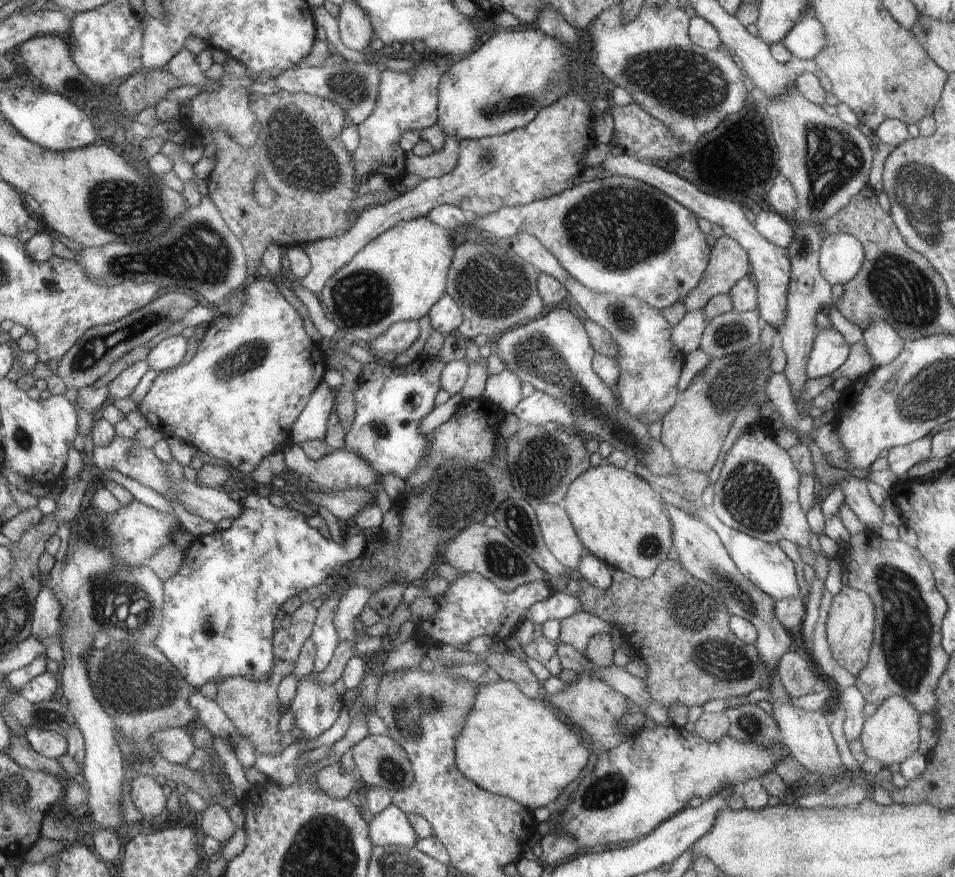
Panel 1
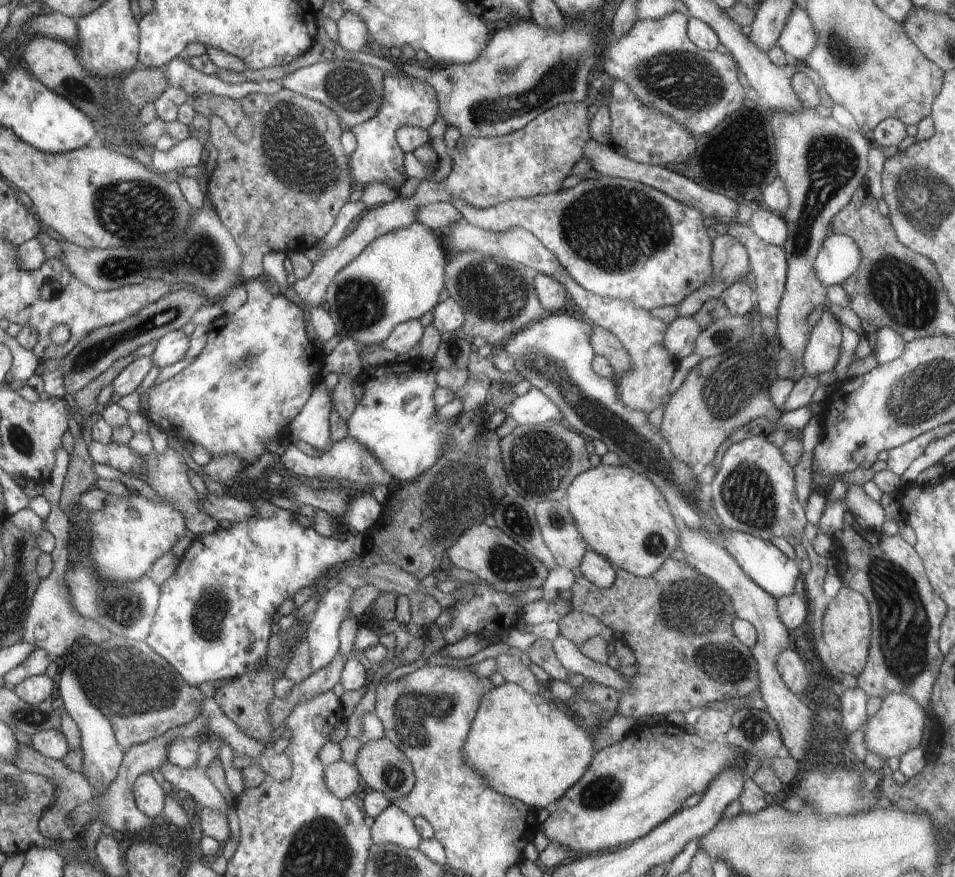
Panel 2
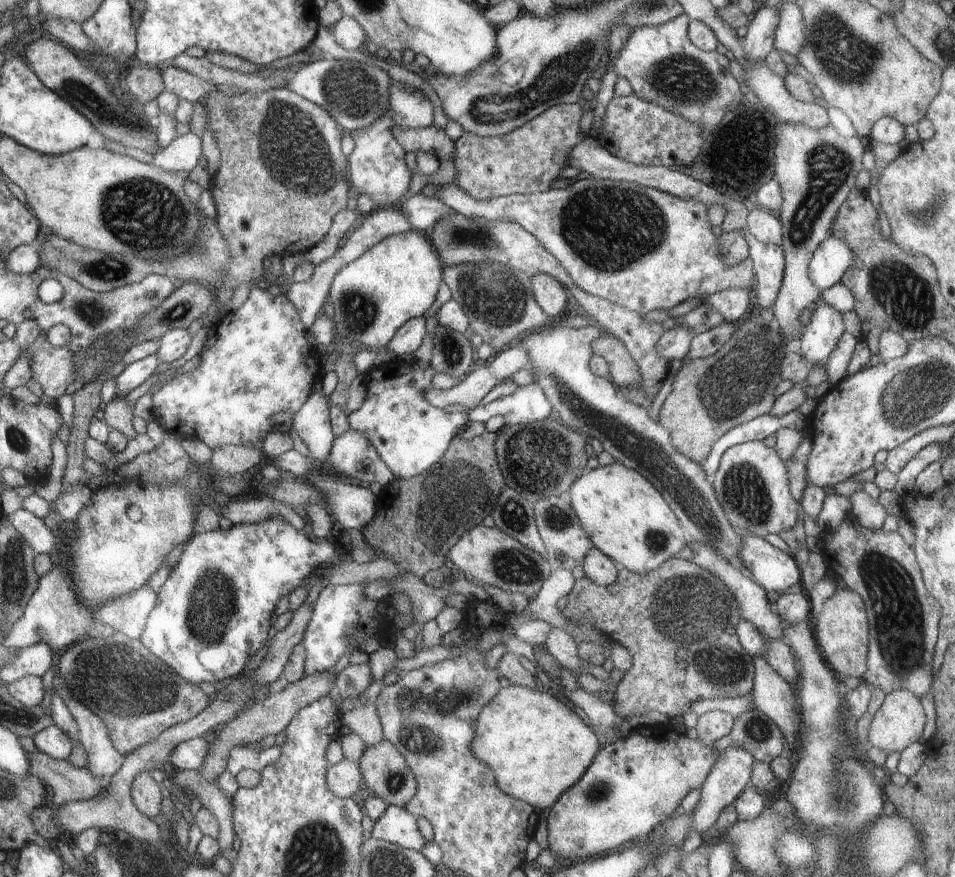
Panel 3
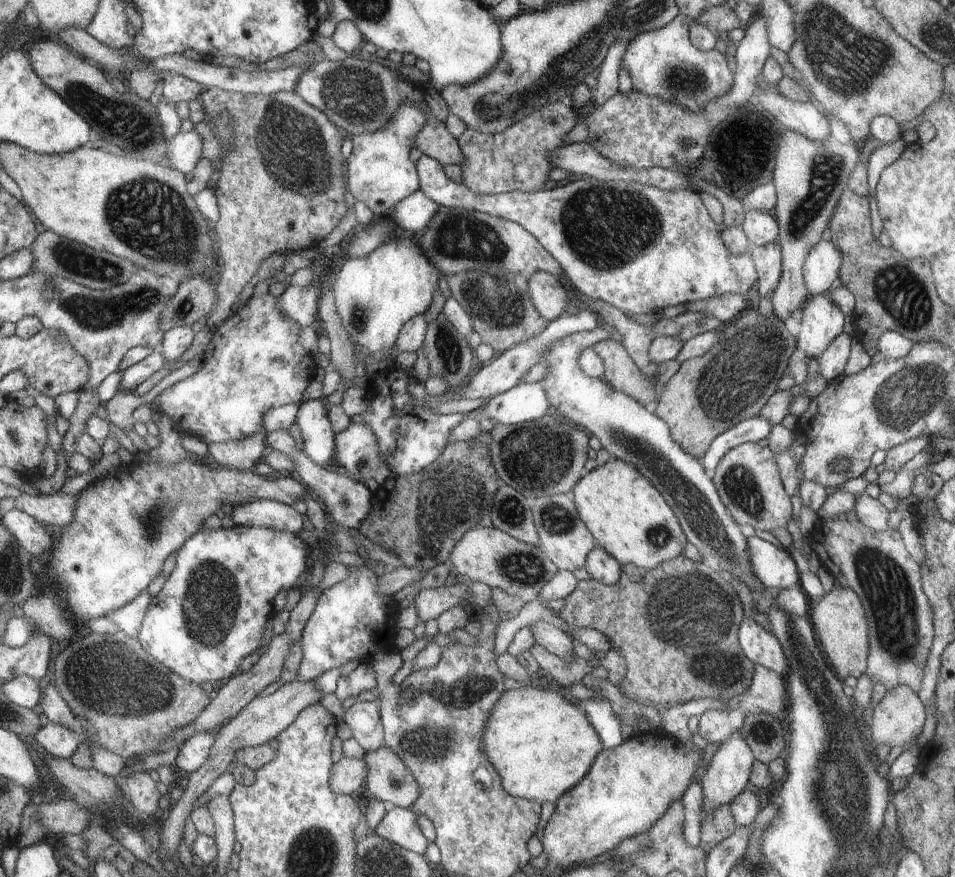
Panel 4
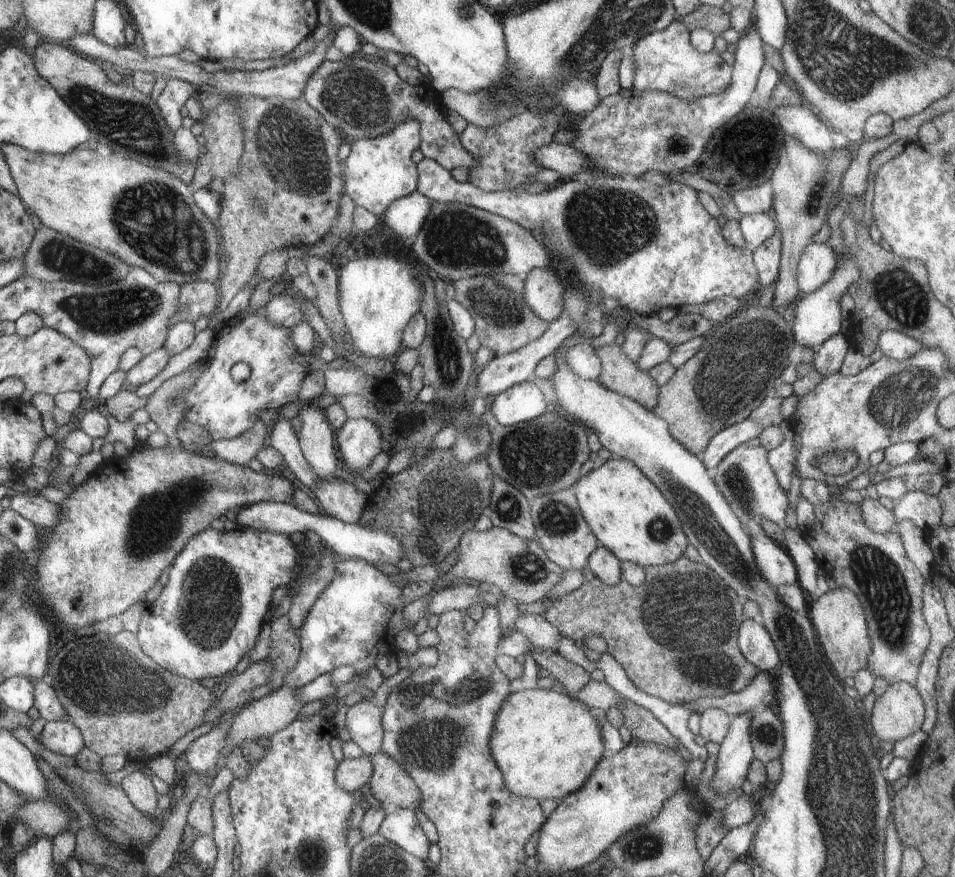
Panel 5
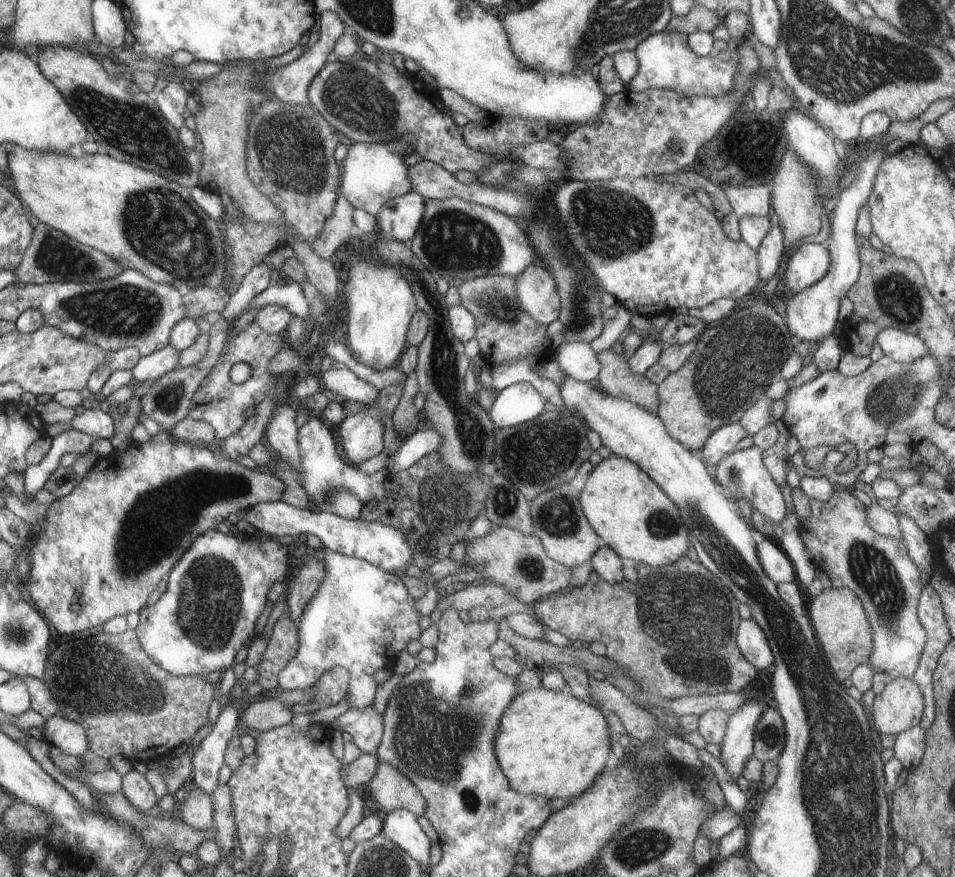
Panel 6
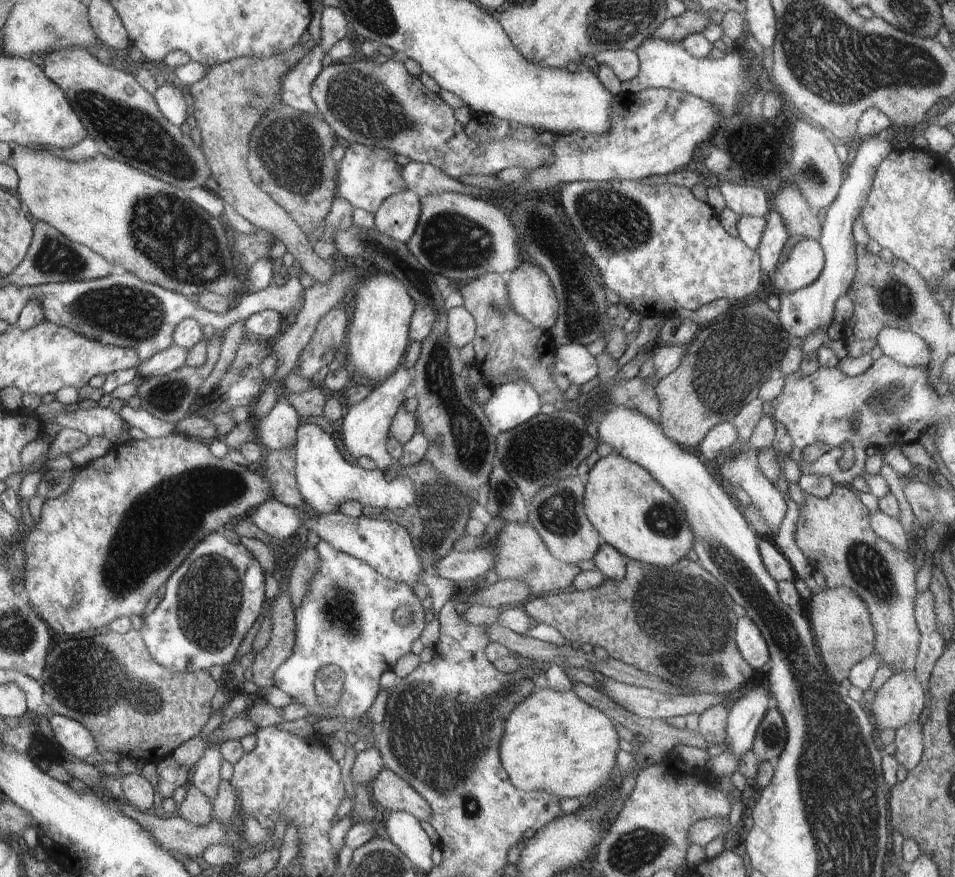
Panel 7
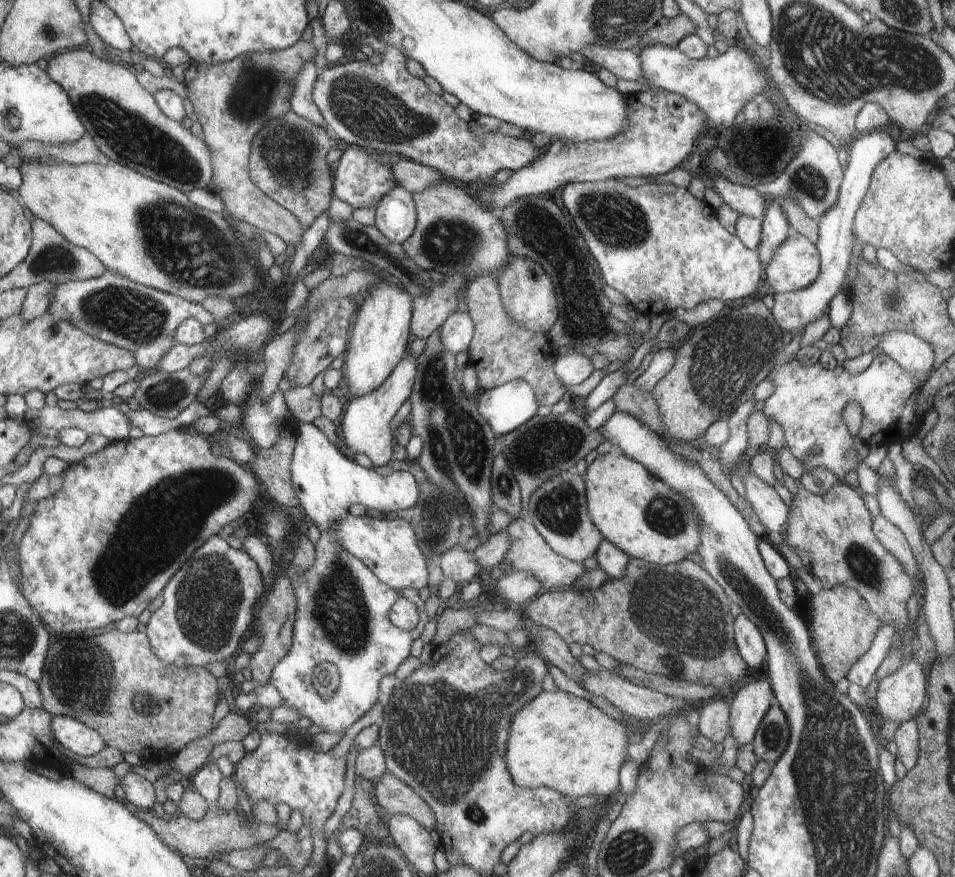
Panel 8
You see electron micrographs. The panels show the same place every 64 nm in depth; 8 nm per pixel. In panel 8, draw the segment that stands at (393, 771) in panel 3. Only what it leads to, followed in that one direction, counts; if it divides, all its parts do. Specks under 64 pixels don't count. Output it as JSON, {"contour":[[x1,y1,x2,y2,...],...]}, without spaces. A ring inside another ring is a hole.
{"contour":[[387,772,374,783,373,796,384,816,408,815,429,832,435,829,435,812,415,789]]}

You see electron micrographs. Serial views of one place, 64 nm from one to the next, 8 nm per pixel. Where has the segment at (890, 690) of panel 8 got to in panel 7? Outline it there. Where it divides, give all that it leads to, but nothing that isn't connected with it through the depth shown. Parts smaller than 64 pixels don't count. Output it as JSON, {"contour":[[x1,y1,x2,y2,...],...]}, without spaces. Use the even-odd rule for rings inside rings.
{"contour":[[915,670,900,671,895,672,876,692,868,707,880,732,885,728,897,731,907,724,921,722,927,700,925,688,916,678]]}

